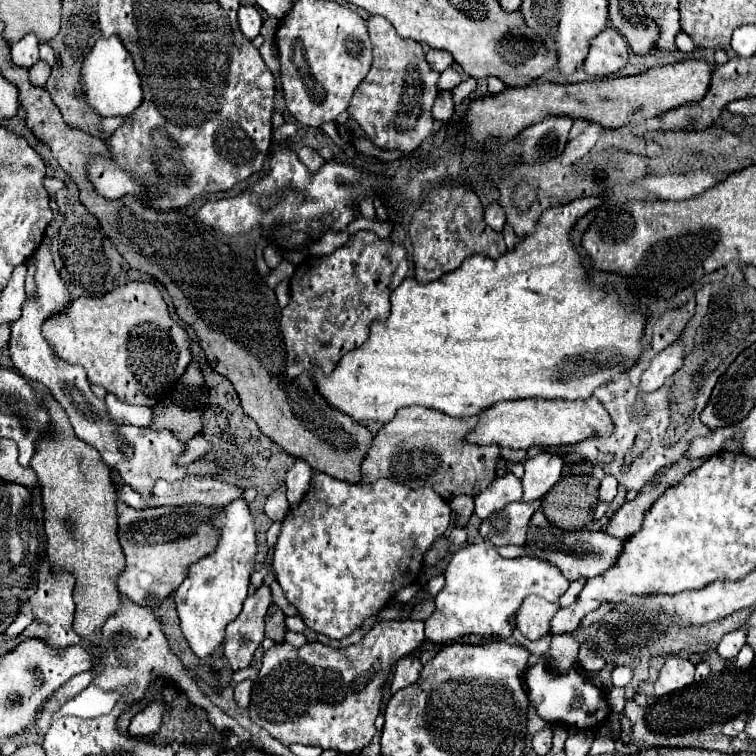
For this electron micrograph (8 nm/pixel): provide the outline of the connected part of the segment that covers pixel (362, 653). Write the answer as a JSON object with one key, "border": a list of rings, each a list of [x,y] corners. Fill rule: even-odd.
{"border":[[[378,621],[356,645],[348,645],[344,649],[332,649],[318,641],[306,643],[302,647],[292,647],[290,643],[282,641],[276,643],[272,649],[266,651],[262,657],[262,667],[258,677],[254,679],[252,699],[250,699],[250,719],[266,729],[272,737],[280,739],[284,745],[302,743],[314,745],[322,749],[334,749],[340,753],[352,753],[366,747],[372,737],[376,735],[374,721],[380,713],[382,705],[382,689],[390,677],[392,665],[414,651],[420,643],[424,643],[424,621]]]}

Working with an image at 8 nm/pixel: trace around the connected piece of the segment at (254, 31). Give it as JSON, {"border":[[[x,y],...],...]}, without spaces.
{"border":[[[240,5],[238,23],[240,23],[242,35],[252,41],[260,33],[260,27],[262,27],[262,19],[260,19],[258,9],[252,7],[252,5]]]}

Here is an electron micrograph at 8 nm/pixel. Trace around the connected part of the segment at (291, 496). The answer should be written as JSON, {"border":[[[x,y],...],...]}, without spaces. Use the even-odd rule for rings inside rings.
{"border":[[[296,459],[294,465],[286,471],[286,487],[288,487],[288,501],[290,505],[298,505],[298,501],[304,497],[302,493],[308,491],[310,481],[310,467],[304,459]]]}

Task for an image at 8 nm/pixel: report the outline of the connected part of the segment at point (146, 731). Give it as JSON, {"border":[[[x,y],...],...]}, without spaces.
{"border":[[[160,699],[154,701],[154,703],[150,703],[142,713],[138,713],[132,719],[132,723],[130,723],[130,735],[134,735],[134,737],[148,737],[148,735],[156,733],[160,729],[162,713],[164,713],[164,703]]]}

